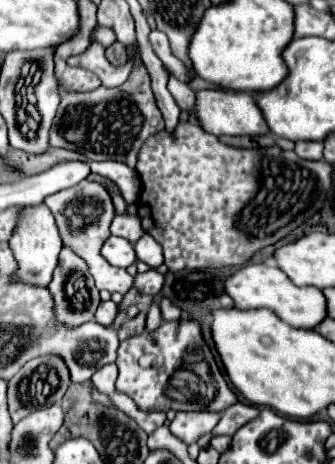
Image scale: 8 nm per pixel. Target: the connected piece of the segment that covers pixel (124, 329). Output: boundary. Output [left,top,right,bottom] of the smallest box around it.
[117,314,145,340]

